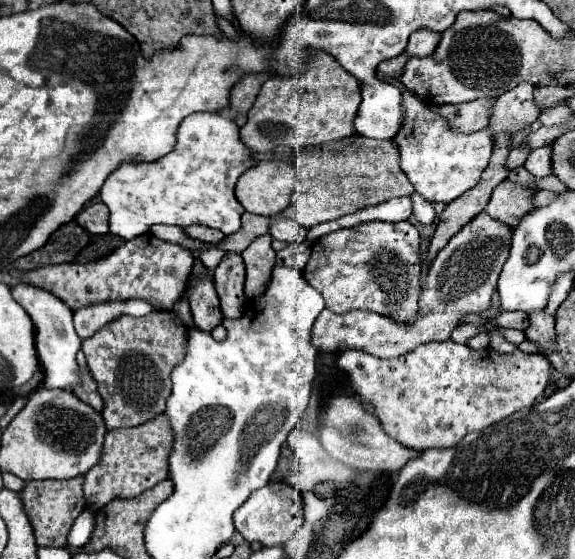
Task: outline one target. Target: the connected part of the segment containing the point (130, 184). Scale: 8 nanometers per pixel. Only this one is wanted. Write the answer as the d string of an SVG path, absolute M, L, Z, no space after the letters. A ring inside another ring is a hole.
M194 112L182 120L176 132L176 146L164 158L154 162L142 160L128 160L122 162L104 182L100 190L100 200L110 208L110 232L132 240L148 232L152 224L172 224L172 226L190 226L202 224L208 228L218 228L222 234L230 236L240 230L240 216L244 208L234 196L234 184L248 166L256 162L250 158L250 150L242 144L238 136L238 126L230 118L218 112Z

